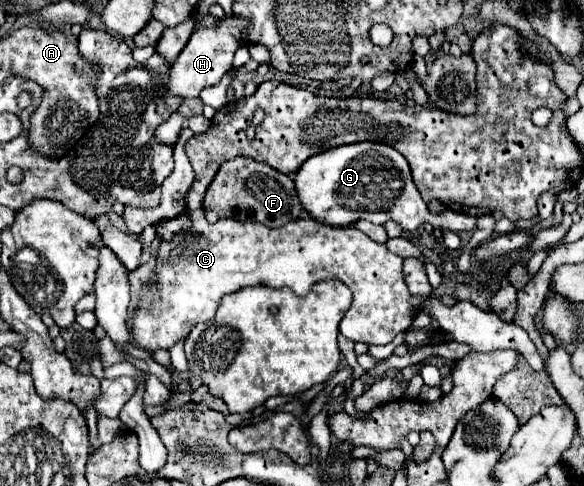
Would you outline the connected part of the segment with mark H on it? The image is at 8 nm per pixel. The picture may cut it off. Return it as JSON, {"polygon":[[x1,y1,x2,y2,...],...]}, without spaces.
{"polygon":[[225,17,221,21,221,25,215,27,215,29,197,29,197,31,193,31,189,43,179,53,177,61,173,61,173,65,169,67,167,93,187,101,187,99,199,97,199,93,205,87,217,85,221,81,221,77,231,69,235,51,243,45,241,31,245,29,245,25,247,25,247,21,241,19,241,17]]}

